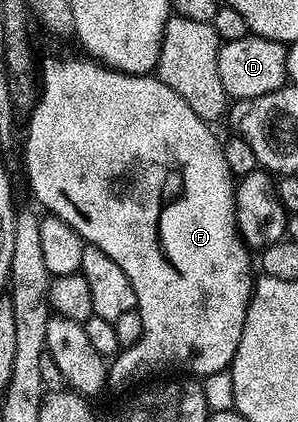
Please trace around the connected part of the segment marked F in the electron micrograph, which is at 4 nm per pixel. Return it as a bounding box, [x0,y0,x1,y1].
[22,56,253,388]

